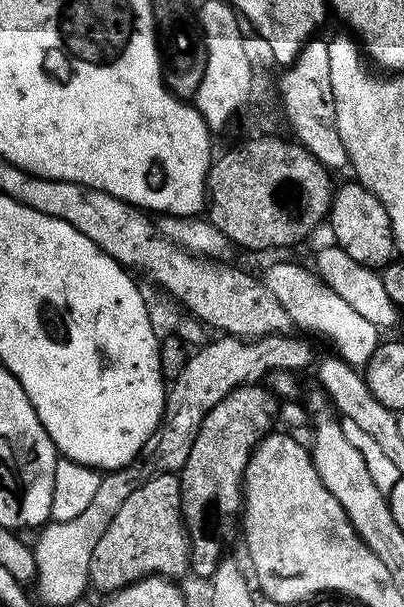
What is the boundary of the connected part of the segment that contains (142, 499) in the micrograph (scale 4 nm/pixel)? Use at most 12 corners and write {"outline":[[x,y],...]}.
{"outline":[[173,473],[141,483],[91,556],[116,591],[191,568]]}

